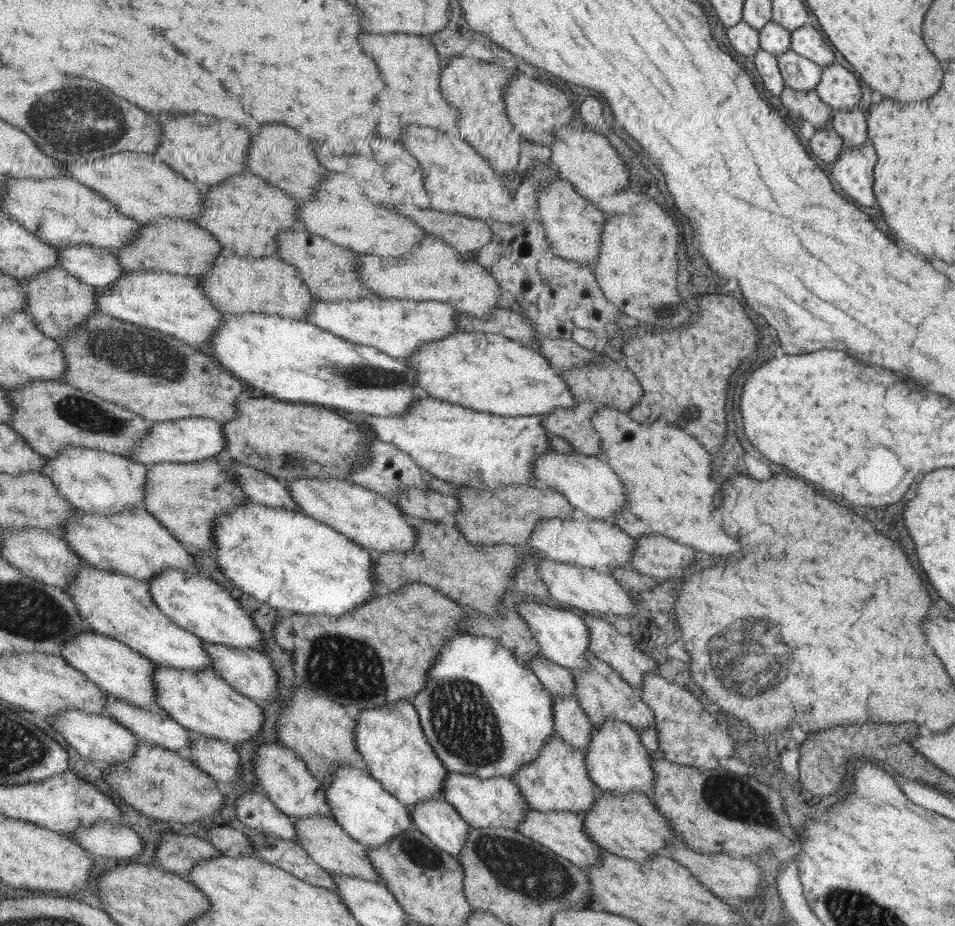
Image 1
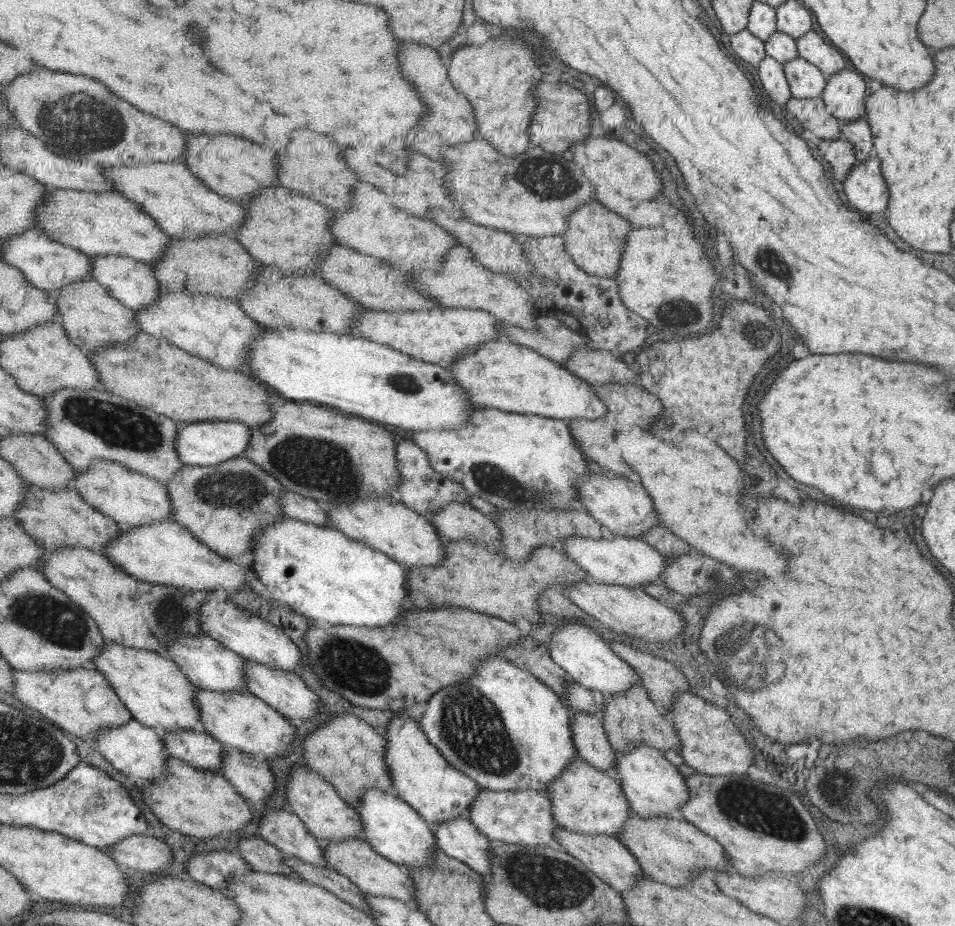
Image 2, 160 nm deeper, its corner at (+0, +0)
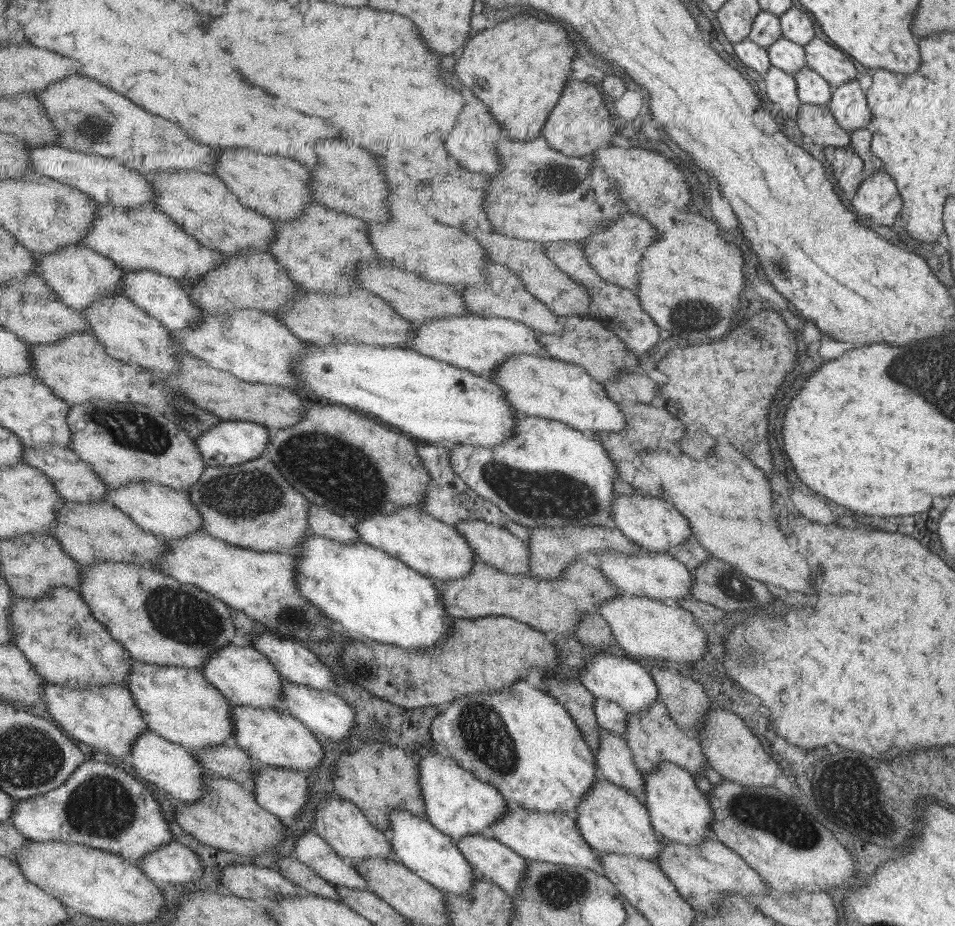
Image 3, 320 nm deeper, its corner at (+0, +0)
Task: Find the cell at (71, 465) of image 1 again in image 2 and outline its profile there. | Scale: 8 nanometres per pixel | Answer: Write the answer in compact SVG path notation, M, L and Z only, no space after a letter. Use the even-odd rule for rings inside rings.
M112 460L92 462L83 472L76 472L69 485L95 510L124 527L133 528L153 524L158 520L169 519L172 512L172 502L165 484L149 475L129 470Z

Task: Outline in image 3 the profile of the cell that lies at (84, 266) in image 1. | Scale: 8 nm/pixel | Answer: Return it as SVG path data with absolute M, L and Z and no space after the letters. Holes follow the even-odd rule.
M123 269L122 283L124 288L121 294L125 295L132 303L141 307L149 316L159 319L169 330L190 328L200 322L202 316L201 306L197 306L188 295L187 289L178 279L161 275L148 269L127 271Z

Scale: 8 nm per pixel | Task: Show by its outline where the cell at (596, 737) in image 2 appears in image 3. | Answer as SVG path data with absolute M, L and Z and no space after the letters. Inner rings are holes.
M603 728L598 735L599 745L593 750L597 775L642 798L644 780L641 770L635 765L632 752L625 746L624 739Z

